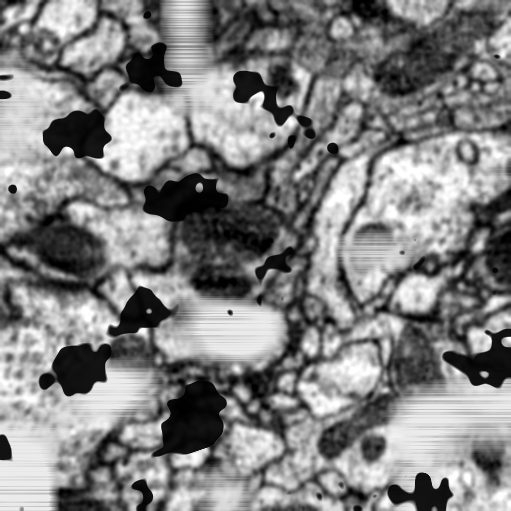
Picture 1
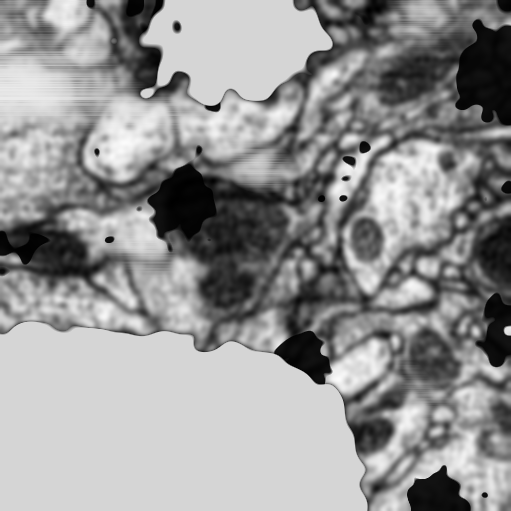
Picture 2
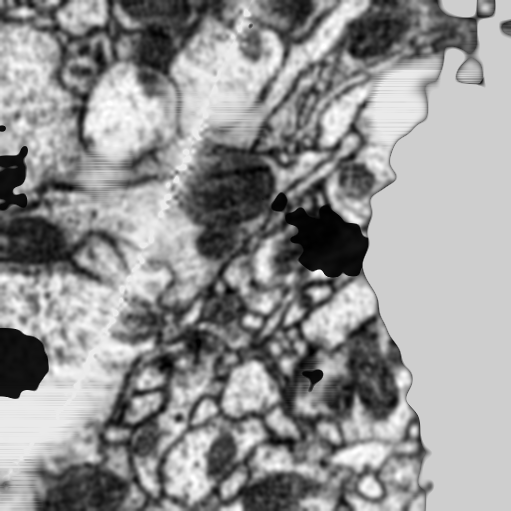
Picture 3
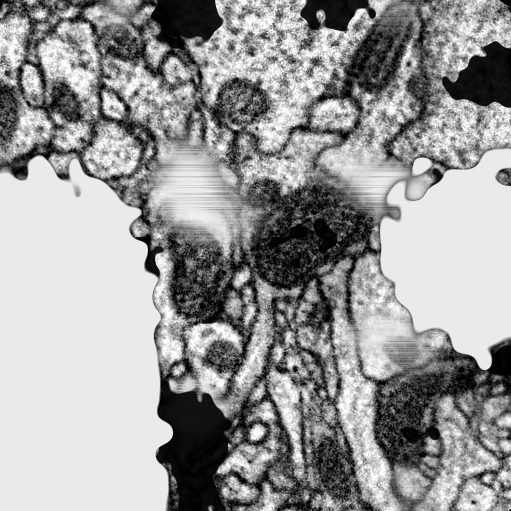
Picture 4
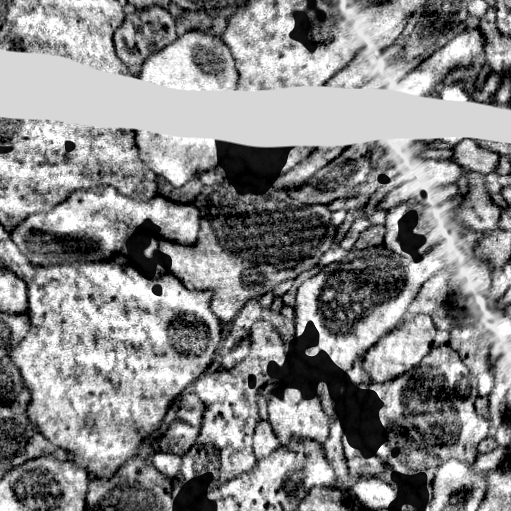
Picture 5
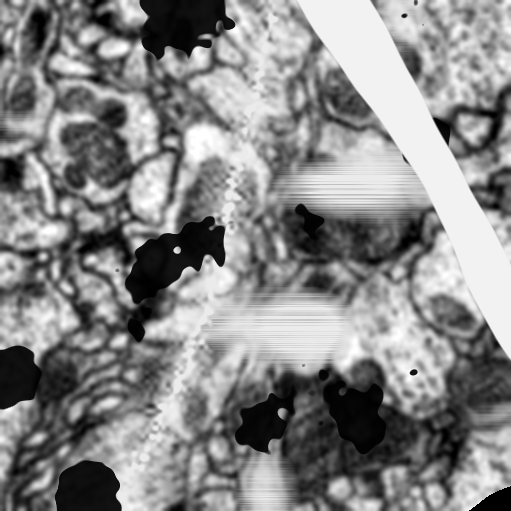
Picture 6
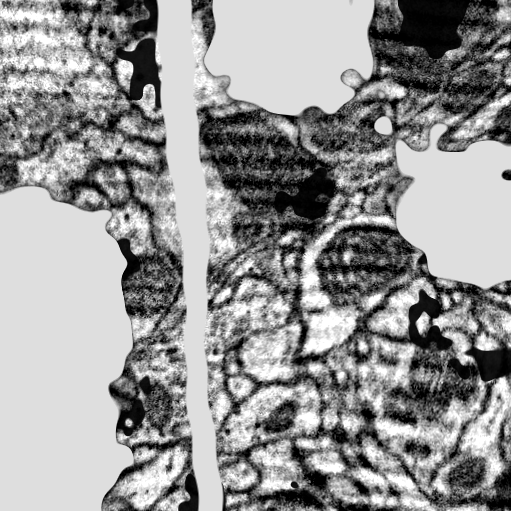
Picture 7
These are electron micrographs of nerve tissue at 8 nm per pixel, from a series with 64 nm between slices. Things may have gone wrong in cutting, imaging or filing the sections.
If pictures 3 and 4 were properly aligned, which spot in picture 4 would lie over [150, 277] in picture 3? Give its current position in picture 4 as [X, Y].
[264, 137]

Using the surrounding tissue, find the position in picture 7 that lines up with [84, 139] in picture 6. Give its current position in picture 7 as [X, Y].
[435, 404]

